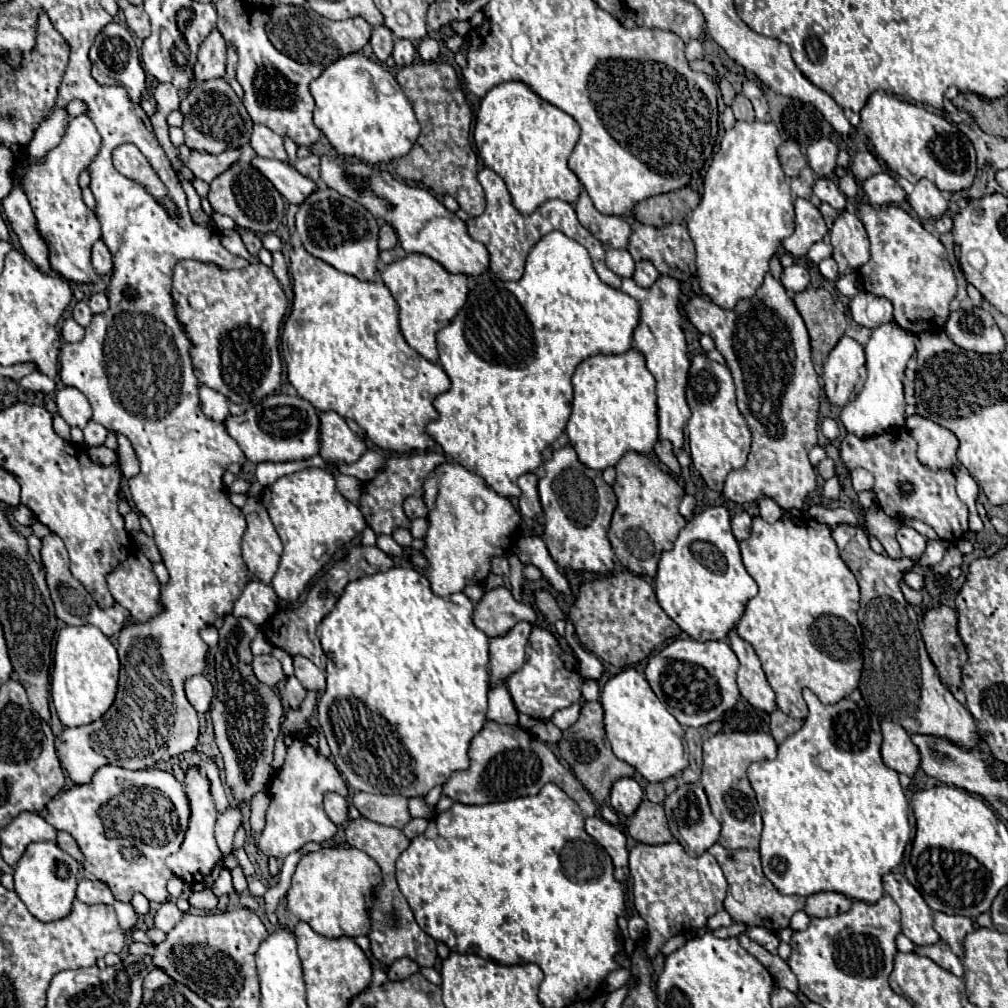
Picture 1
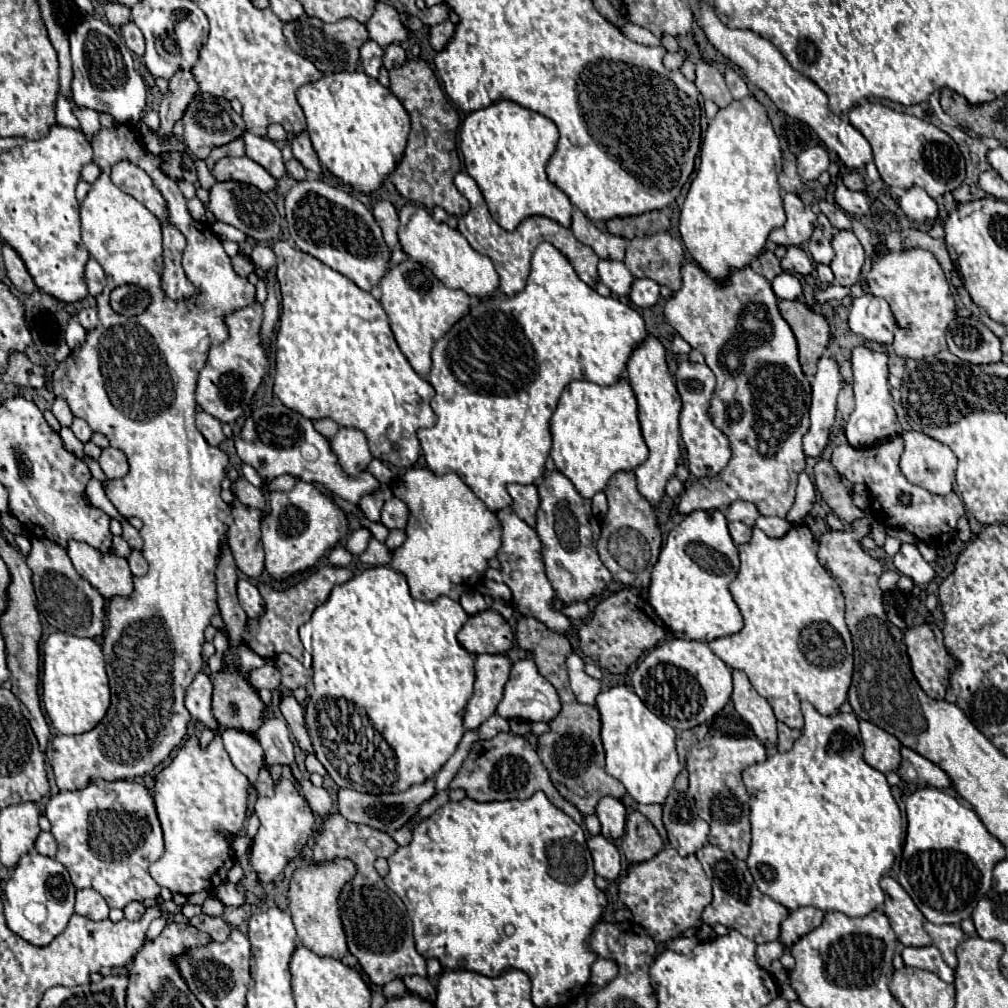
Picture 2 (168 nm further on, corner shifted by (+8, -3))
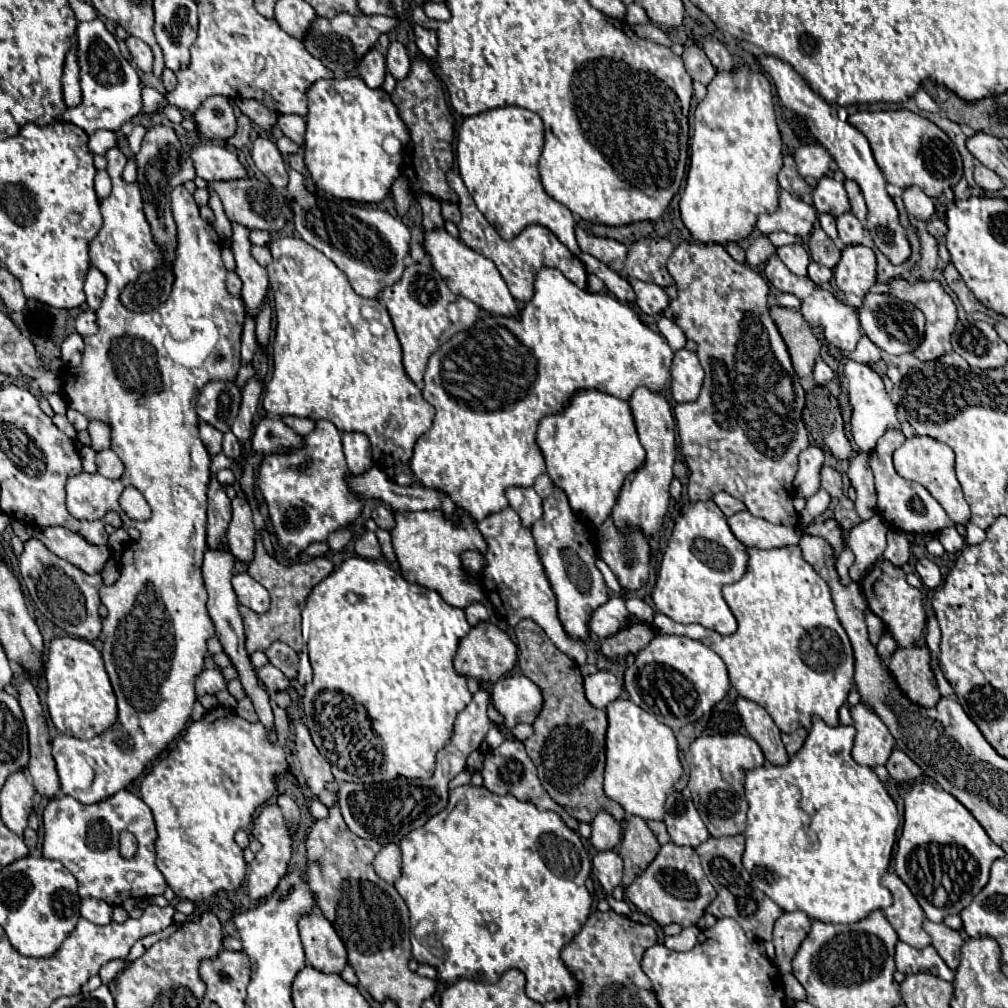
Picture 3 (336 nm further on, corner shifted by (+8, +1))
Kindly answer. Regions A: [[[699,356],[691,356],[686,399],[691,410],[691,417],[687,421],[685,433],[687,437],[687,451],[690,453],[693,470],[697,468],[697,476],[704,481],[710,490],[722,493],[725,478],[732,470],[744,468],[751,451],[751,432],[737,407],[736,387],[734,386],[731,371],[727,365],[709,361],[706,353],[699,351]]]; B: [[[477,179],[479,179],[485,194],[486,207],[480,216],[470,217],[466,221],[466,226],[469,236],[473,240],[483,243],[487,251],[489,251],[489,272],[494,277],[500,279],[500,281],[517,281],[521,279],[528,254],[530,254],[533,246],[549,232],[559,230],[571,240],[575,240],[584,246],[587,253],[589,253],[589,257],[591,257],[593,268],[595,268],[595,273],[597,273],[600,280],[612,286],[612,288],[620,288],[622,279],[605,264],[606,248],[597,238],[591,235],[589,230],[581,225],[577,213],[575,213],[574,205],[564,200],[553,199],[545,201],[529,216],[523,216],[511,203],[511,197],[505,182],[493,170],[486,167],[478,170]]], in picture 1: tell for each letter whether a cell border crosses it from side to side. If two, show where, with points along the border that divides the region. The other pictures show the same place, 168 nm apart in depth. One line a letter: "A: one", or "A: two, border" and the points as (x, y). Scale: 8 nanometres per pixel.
A: one
B: one

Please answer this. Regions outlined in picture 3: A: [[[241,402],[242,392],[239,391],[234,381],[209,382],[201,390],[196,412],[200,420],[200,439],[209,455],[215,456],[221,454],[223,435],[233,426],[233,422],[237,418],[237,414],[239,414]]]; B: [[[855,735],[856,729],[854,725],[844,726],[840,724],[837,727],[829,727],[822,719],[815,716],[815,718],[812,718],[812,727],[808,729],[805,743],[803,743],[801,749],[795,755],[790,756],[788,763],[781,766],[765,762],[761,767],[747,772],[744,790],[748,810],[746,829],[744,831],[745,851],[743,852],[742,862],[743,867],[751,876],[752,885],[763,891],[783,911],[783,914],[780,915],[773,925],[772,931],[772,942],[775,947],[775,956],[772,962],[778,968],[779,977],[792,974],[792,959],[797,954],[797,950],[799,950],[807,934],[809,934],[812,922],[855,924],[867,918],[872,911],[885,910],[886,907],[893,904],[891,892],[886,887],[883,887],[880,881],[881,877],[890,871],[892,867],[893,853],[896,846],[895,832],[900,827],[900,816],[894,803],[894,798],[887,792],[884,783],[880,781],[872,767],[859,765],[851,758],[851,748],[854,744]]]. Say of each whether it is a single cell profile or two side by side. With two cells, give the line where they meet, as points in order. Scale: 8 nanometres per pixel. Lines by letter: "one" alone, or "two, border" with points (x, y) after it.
A: two, border (200, 422), (207, 422), (224, 433)
B: two, border (783, 912), (801, 910), (811, 922)

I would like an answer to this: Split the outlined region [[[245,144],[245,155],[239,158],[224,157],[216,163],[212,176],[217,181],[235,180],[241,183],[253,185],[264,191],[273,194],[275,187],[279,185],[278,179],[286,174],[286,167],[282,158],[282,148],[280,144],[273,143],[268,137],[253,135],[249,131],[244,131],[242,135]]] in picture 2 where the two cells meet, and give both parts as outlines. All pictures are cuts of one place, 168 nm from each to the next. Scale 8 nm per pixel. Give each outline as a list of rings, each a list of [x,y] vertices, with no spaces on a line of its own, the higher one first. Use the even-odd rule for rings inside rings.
[[[244,131],[242,135],[245,144],[245,155],[265,167],[273,177],[281,179],[286,174],[280,144],[273,143],[268,137],[253,135]]]
[[[246,155],[239,158],[224,157],[216,163],[212,176],[217,181],[235,180],[247,183],[271,194],[279,185],[276,177],[273,177],[265,167],[255,163]]]

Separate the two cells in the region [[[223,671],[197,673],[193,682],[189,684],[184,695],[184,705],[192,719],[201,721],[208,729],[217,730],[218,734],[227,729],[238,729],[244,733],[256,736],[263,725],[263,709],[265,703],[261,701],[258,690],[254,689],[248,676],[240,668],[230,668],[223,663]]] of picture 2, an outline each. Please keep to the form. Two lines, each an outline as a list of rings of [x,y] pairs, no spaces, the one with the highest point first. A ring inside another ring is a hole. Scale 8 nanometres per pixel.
[[[223,663],[223,671],[209,673],[213,684],[212,715],[218,723],[218,734],[227,729],[238,729],[244,733],[256,736],[258,729],[263,725],[263,709],[265,703],[261,701],[258,690],[254,689],[248,676],[240,668],[230,668]]]
[[[197,673],[184,695],[184,705],[192,719],[201,721],[208,729],[218,730],[218,723],[212,715],[213,684],[209,673]]]

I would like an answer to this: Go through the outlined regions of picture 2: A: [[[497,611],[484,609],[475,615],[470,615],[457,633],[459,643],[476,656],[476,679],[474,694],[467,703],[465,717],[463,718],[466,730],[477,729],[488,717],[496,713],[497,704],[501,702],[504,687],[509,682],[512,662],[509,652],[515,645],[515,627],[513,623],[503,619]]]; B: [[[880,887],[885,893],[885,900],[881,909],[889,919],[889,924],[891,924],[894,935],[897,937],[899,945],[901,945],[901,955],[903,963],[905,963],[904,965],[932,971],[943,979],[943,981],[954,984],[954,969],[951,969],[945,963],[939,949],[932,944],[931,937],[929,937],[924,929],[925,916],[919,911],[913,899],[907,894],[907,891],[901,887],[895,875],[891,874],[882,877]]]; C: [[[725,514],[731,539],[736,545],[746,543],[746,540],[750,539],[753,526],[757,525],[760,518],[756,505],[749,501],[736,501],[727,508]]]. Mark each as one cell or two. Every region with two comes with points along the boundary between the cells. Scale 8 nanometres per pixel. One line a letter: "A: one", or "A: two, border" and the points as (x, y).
A: two, border (506, 653), (504, 651), (495, 653), (483, 652), (475, 655)
B: two, border (931, 944), (925, 946), (904, 945), (901, 947)
C: two, border (728, 522), (730, 520), (740, 520), (752, 527)

